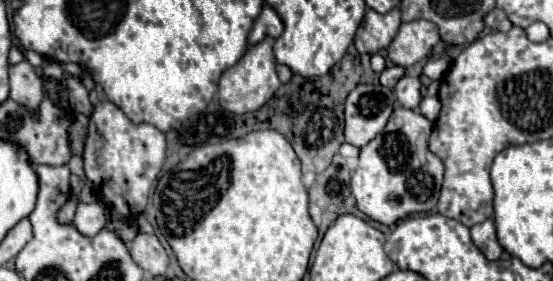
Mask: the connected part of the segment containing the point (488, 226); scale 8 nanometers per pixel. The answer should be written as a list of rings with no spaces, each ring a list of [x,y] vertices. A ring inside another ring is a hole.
[[[485,220],[481,224],[475,224],[471,228],[471,240],[475,242],[475,246],[487,256],[487,260],[499,260],[503,254],[503,248],[497,242],[495,236],[495,224],[493,220]]]

